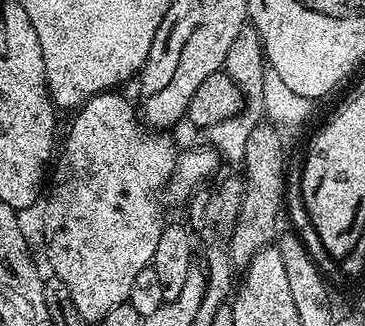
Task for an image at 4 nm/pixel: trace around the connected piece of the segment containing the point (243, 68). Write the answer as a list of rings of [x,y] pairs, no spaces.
[[[245,23],[238,32],[237,39],[233,41],[233,46],[227,52],[224,65],[225,72],[243,92],[244,108],[238,115],[221,121],[205,131],[205,137],[209,139],[208,144],[219,153],[226,164],[227,162],[235,166],[242,164],[249,134],[253,131],[253,127],[262,122],[264,116],[262,95],[266,68],[266,58],[263,56],[263,45],[260,43],[259,33],[254,25]]]

